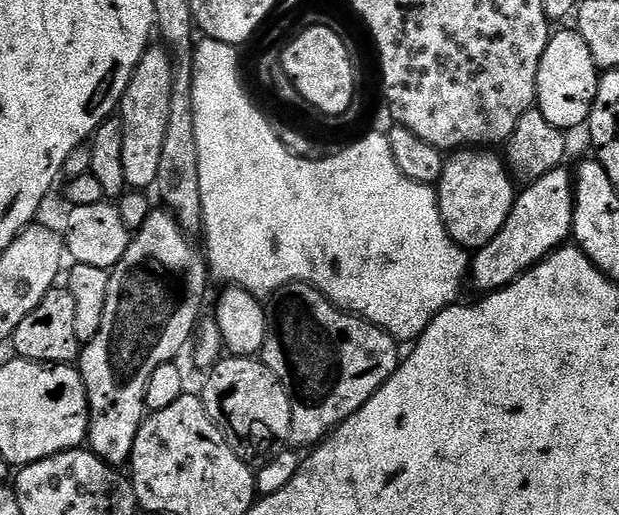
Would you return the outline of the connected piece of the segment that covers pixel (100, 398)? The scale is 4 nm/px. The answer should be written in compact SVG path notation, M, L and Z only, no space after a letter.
M166 209L152 210L142 231L134 232L125 257L111 268L109 297L105 297L105 317L101 329L91 343L82 348L77 360L77 370L87 390L87 443L94 455L112 465L123 465L133 453L133 441L148 414L145 389L157 365L165 365L180 357L179 350L192 342L200 322L199 310L207 295L209 268L204 252L191 244L192 236L180 227L175 216Z

